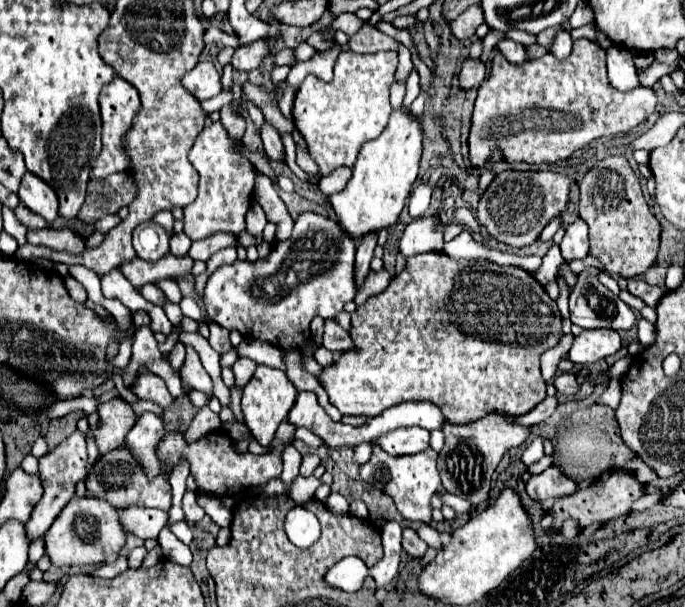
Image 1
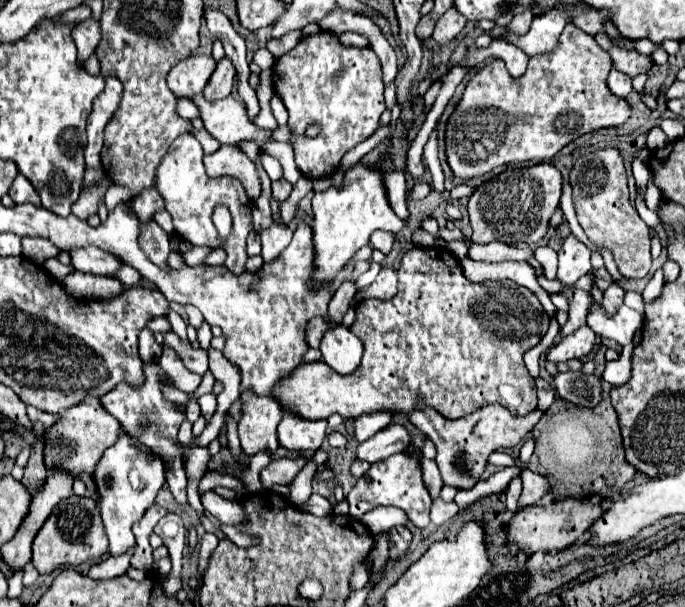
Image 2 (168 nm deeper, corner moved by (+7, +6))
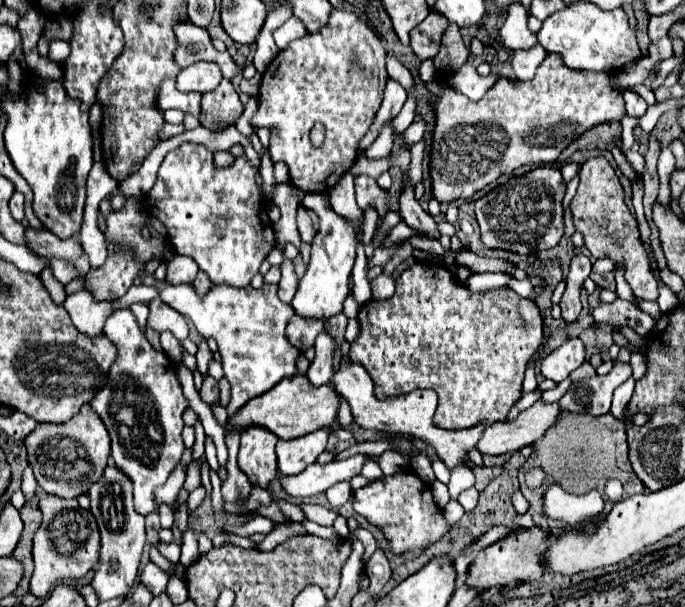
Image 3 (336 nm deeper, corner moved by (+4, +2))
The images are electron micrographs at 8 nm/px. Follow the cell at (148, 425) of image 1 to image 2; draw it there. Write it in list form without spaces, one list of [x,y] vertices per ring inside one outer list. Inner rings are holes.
[[[120,434],[118,442],[110,446],[100,458],[94,470],[94,484],[100,496],[98,508],[108,536],[108,554],[120,556],[136,546],[136,538],[132,534],[132,526],[144,516],[144,512],[154,504],[156,492],[164,484],[164,464],[160,458],[146,454],[144,448],[134,444],[132,438]]]

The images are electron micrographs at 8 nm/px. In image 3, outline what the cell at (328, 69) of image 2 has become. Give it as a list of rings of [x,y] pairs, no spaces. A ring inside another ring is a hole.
[[[337,10],[331,14],[329,24],[321,32],[293,40],[293,44],[281,50],[277,58],[269,64],[261,82],[259,110],[251,118],[251,124],[255,128],[275,128],[269,142],[269,154],[273,162],[285,162],[289,166],[293,186],[305,192],[329,192],[341,180],[341,176],[355,164],[357,146],[361,138],[369,132],[375,114],[381,106],[385,82],[385,48],[381,46],[381,40],[353,12]],[[315,122],[321,122],[325,126],[325,142],[321,148],[313,148],[309,142],[309,130]]]

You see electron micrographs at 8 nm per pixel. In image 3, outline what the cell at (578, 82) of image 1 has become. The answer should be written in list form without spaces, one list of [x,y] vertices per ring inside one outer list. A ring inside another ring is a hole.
[[[547,54],[541,62],[537,74],[529,82],[519,82],[511,78],[499,78],[481,100],[473,102],[459,92],[445,90],[435,100],[437,126],[433,134],[431,148],[431,178],[433,178],[433,198],[439,202],[453,202],[457,198],[469,198],[501,174],[507,174],[519,166],[539,166],[557,162],[559,154],[575,142],[583,132],[605,122],[621,122],[625,116],[625,102],[621,92],[611,86],[609,72],[593,70],[573,70],[563,64],[561,54]]]

